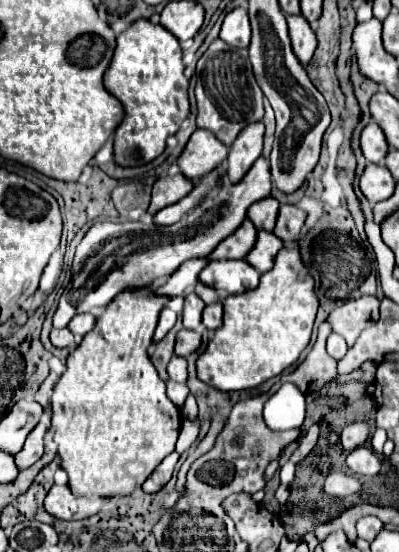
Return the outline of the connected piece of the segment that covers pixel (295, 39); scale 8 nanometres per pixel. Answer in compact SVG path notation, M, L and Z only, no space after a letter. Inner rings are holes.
M287 16L287 24L289 24L293 52L295 52L295 56L299 56L299 62L303 62L307 66L307 62L313 58L313 52L317 46L315 32L303 16Z

